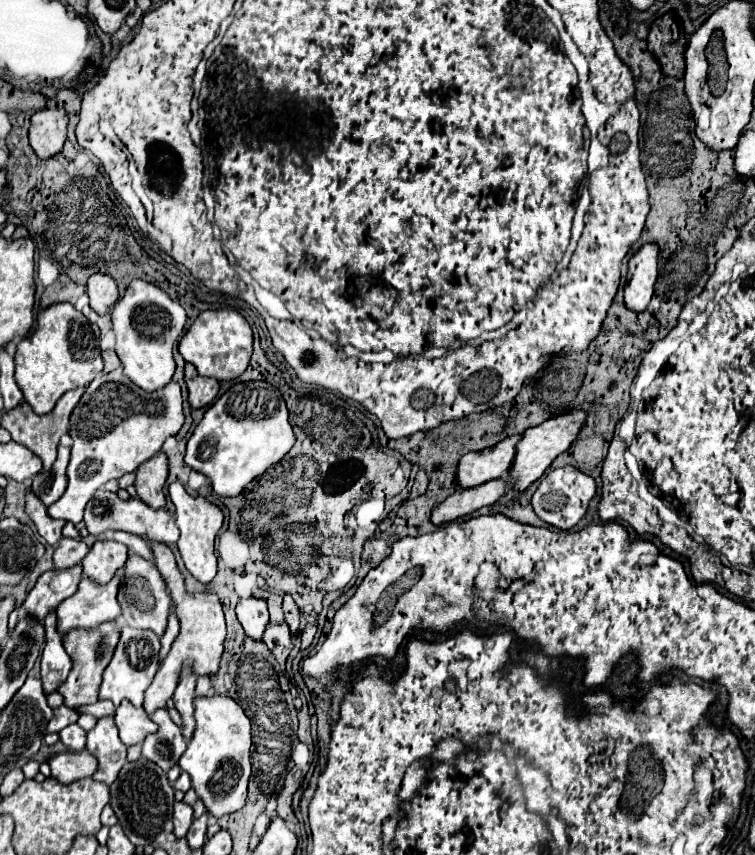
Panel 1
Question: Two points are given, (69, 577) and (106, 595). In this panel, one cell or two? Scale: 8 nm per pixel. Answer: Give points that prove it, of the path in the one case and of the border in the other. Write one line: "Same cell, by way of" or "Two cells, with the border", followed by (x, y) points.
Two cells, with the border (55, 611), (66, 598), (76, 593), (83, 576)

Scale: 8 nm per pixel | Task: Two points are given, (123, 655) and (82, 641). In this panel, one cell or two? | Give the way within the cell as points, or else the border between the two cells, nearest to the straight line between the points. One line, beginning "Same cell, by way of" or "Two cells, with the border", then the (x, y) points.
Two cells, with the border (99, 699), (99, 689), (103, 680), (103, 673), (104, 670), (108, 667), (109, 661), (111, 661), (118, 640), (120, 639), (122, 624)

